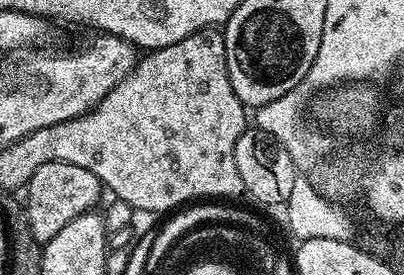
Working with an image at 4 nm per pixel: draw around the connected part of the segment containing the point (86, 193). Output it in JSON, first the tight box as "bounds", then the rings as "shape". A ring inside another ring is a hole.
{"bounds":[26,163,102,243],"shape":[[[42,163],[38,171],[34,171],[26,186],[26,208],[28,210],[28,226],[41,243],[54,239],[70,219],[78,219],[78,215],[89,212],[92,205],[102,194],[100,180],[86,167],[74,167],[74,163]]]}

